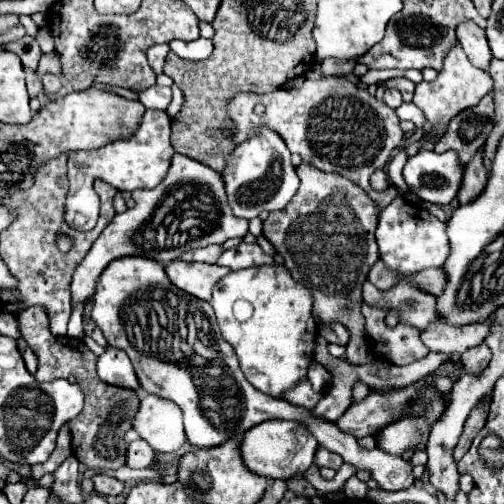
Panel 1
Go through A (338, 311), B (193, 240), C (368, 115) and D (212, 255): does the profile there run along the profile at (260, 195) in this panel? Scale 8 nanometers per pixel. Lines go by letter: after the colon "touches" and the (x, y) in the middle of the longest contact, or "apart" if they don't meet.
A: touches (293, 196)
B: touches (228, 201)
C: touches (273, 131)
D: apart

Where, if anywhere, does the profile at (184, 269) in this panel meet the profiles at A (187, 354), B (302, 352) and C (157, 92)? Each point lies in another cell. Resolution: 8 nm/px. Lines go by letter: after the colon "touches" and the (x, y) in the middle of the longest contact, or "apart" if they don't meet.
A: touches (181, 288)
B: touches (216, 283)
C: apart

